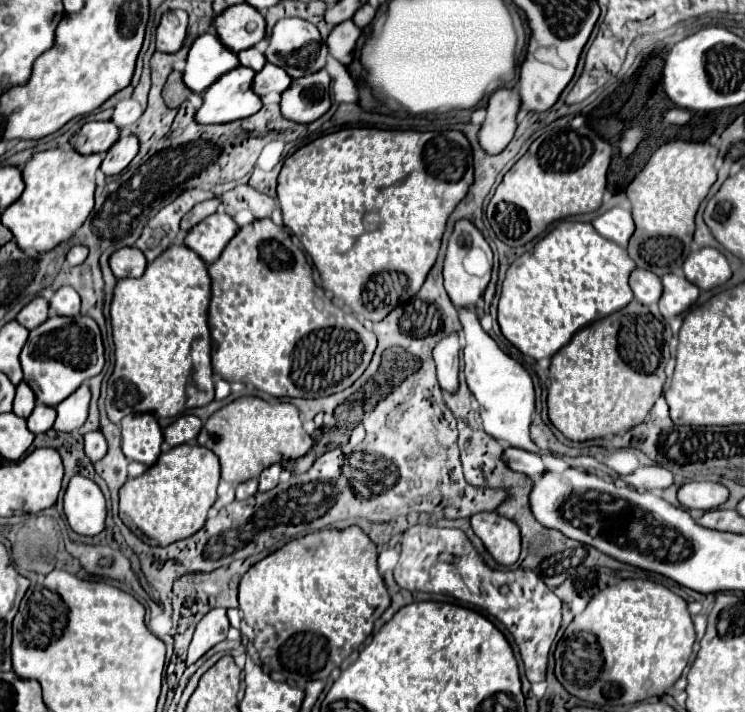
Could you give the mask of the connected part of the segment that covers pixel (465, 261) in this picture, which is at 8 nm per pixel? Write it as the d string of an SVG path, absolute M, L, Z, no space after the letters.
M459 219L449 237L445 269L443 269L445 289L457 309L473 307L477 303L477 299L481 297L481 293L485 291L485 287L491 279L491 265L493 265L493 251L489 247L489 243L485 241L483 233L469 219Z

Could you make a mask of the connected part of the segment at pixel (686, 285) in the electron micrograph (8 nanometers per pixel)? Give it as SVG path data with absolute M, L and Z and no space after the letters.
M665 275L663 277L663 295L659 299L659 311L665 319L681 315L687 311L699 297L699 289L689 283L683 275Z

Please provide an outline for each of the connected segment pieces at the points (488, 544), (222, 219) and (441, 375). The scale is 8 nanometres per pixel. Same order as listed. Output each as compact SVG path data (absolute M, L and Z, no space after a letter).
M477 513L471 517L471 527L497 563L513 565L519 559L521 535L511 519L497 513Z
M213 213L211 217L197 223L185 235L183 243L187 249L193 249L207 265L211 265L235 233L237 225L227 213Z
M459 333L443 337L433 351L433 361L437 365L437 379L441 389L457 391L457 373L459 373Z

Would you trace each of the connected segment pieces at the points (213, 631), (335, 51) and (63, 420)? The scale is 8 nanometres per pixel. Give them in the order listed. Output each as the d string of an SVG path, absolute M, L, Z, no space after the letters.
M211 609L197 623L197 629L195 629L193 641L189 645L189 653L187 653L187 665L193 665L211 647L221 643L227 637L227 631L229 631L229 621L225 615L225 609Z
M343 21L343 23L335 25L333 31L331 31L331 35L327 37L329 53L339 63L343 63L345 67L351 65L351 61L355 57L355 47L357 47L359 37L361 37L361 29L355 27L353 21Z
M83 383L79 387L79 391L75 391L75 395L71 395L71 399L65 399L63 403L59 403L59 407L55 407L57 421L55 421L53 429L55 431L63 431L63 433L77 431L87 419L89 399L91 399L89 385Z

